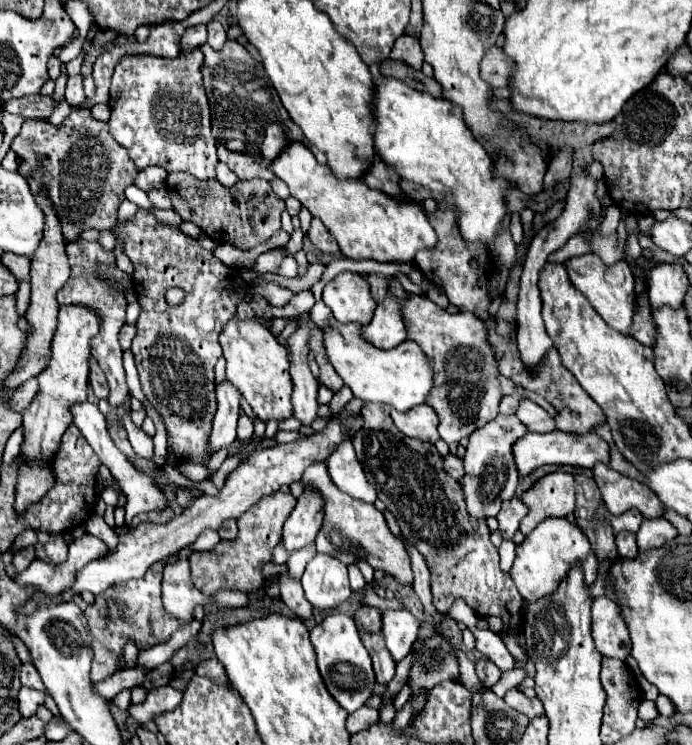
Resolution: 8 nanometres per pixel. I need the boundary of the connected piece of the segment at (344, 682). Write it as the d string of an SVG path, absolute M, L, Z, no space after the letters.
M331 614L324 619L322 624L316 624L310 632L312 646L318 656L318 668L324 678L324 684L332 698L346 710L356 712L364 702L372 696L374 690L374 672L372 660L362 644L358 628L354 620L345 614Z

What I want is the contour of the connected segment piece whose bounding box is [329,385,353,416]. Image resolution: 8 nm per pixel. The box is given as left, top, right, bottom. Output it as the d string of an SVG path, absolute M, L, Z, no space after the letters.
M344 385L339 392L334 394L329 403L332 416L335 416L352 398L352 391L348 386Z

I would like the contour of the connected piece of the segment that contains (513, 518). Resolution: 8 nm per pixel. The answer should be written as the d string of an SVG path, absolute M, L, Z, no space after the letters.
M512 498L510 502L502 504L500 514L496 516L500 522L500 532L504 538L512 538L514 532L520 528L520 520L528 514L528 506L522 502L522 498Z

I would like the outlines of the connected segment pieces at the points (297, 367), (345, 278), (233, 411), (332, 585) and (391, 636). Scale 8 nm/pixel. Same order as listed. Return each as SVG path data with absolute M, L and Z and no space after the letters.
M298 326L298 330L288 338L288 348L292 352L290 374L294 382L294 392L292 392L294 418L298 418L302 426L310 426L318 418L320 382L312 376L306 364L310 356L310 350L306 350L306 326Z
M344 272L324 286L324 304L334 312L340 324L366 324L372 320L376 302L370 294L368 282L360 274Z
M224 380L216 384L216 398L218 398L218 412L214 416L214 430L210 436L210 448L214 452L236 440L236 422L240 416L238 412L242 392L230 380Z
M316 554L302 574L302 588L306 600L314 608L336 608L350 598L348 568L330 554Z
M400 608L382 612L382 636L394 662L400 662L410 652L414 638L418 638L418 630L420 622L410 614L410 610Z

